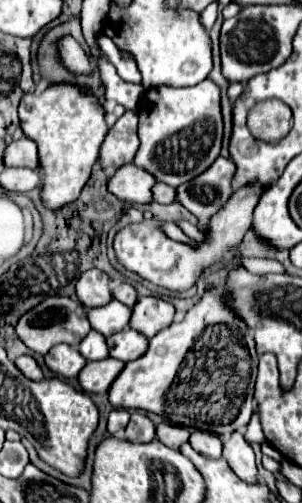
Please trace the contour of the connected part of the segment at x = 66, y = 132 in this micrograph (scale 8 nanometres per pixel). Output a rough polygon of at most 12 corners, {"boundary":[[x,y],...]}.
{"boundary":[[74,85],[20,101],[38,145],[40,201],[58,211],[90,179],[108,131]]}

